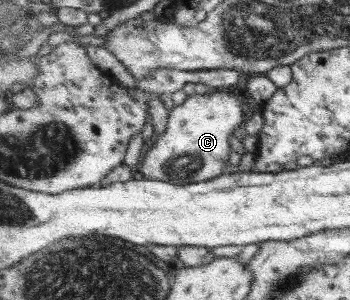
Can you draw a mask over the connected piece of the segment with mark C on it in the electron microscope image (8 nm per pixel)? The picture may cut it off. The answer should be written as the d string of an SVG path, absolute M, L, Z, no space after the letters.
M219 89L212 94L192 93L183 104L169 111L166 134L158 137L140 161L137 173L144 179L188 185L219 178L235 160L230 139L240 128L244 128L248 111L240 97Z

